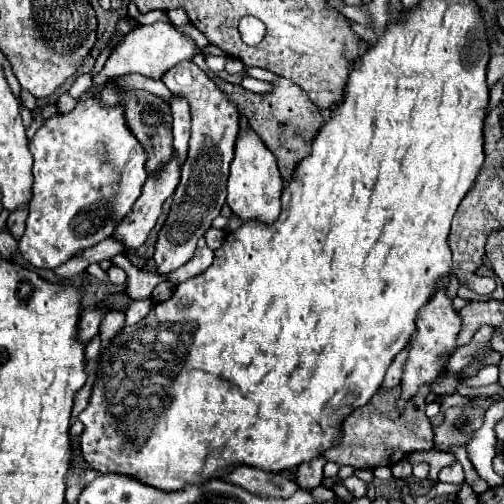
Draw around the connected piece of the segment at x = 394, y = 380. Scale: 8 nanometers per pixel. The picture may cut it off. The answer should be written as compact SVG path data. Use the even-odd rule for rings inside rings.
M405 348L401 354L395 356L395 360L393 360L393 364L389 366L389 372L387 372L387 376L385 376L385 386L381 386L381 388L391 390L391 388L395 388L395 386L399 384L399 380L401 380L401 370L403 370L403 362L405 362L405 360L407 360L407 348Z

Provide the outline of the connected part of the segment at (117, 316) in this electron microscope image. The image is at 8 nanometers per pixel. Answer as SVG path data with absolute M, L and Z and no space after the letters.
M107 312L101 318L101 326L99 326L99 338L101 342L107 342L117 330L121 330L125 324L125 314L123 312Z

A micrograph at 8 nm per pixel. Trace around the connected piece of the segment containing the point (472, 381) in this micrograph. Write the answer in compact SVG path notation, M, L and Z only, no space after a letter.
M497 365L482 367L475 377L466 380L465 385L470 387L487 386L498 382L499 368Z

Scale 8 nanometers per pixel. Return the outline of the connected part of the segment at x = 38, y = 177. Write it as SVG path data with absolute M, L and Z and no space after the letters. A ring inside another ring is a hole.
M97 98L79 102L69 114L53 114L29 140L33 154L33 198L29 204L27 228L19 240L19 252L33 268L57 268L79 250L91 248L109 238L115 226L131 212L147 180L145 150L129 132L123 108L103 108Z

